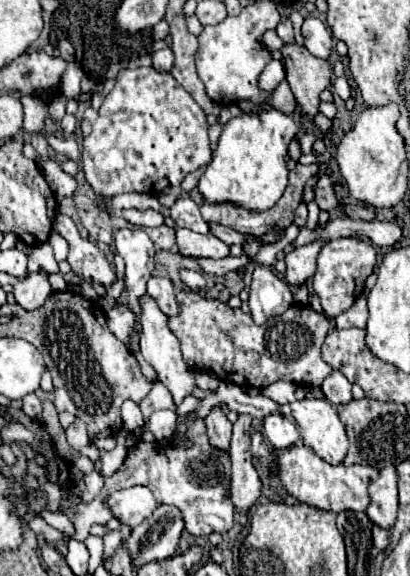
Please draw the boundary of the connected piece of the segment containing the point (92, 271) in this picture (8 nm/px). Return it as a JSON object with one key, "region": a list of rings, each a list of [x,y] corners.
{"region":[[[58,214],[54,220],[54,230],[68,242],[66,260],[76,276],[92,280],[92,284],[102,284],[106,288],[116,282],[116,274],[108,256],[94,242],[80,236],[72,218]]]}

